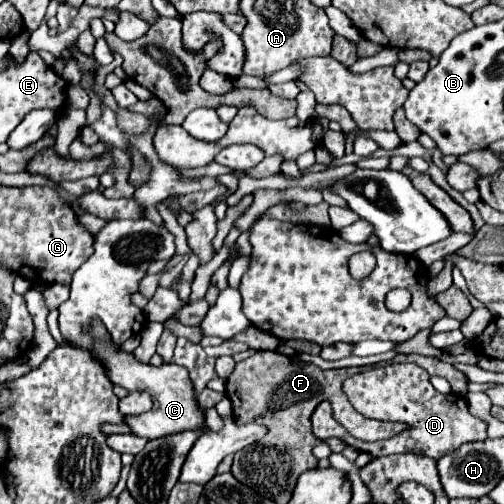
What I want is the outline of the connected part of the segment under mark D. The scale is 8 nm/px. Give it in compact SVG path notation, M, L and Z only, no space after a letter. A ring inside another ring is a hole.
M390 363L384 367L376 367L370 371L362 371L350 379L344 381L344 393L348 395L348 401L352 407L370 419L380 421L402 421L408 423L410 429L404 433L388 439L388 441L376 441L366 443L356 437L352 437L332 415L330 403L320 403L312 415L312 429L318 439L338 437L344 439L348 445L356 447L358 451L372 453L374 457L392 455L392 453L424 453L432 459L440 459L452 451L456 451L460 445L470 441L484 441L486 435L486 423L478 417L474 417L468 411L468 403L464 397L454 393L438 393L430 381L428 373L418 367L416 363Z

